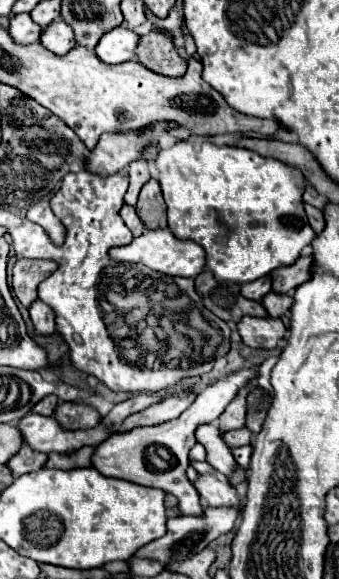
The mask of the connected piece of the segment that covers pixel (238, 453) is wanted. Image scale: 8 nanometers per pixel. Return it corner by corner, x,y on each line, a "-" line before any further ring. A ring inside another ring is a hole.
246,445
246,447
236,447
236,449
232,449
232,453
234,453
238,465
244,467
244,469
248,469
248,461
250,461
250,455
252,455
252,447
250,447
250,445

